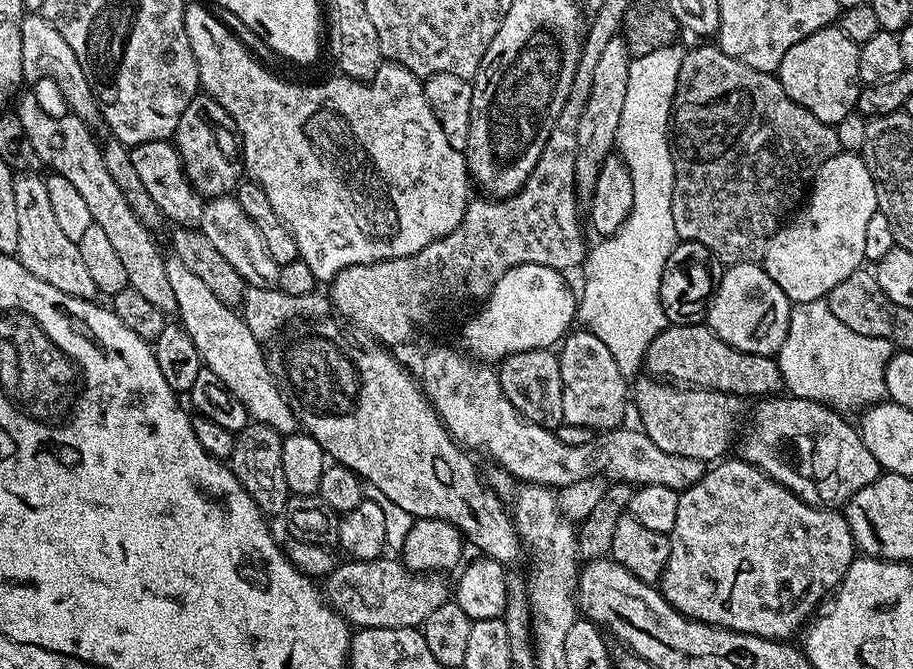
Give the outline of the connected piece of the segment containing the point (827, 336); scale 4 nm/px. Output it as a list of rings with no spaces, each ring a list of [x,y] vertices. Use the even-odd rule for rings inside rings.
[[[823,299],[793,307],[788,319],[788,333],[778,353],[778,363],[784,379],[784,388],[793,396],[823,402],[843,401],[848,404],[854,400],[868,404],[879,401],[885,395],[883,381],[878,373],[893,352],[892,341],[863,336],[842,326],[842,322],[838,322],[838,318],[834,318],[834,314],[828,309],[827,299]]]

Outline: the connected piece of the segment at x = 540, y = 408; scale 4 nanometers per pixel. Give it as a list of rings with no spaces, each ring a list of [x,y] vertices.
[[[531,348],[525,352],[510,352],[503,357],[504,365],[499,365],[498,375],[500,385],[508,396],[508,403],[512,405],[525,419],[536,423],[540,427],[555,430],[564,423],[562,414],[562,374],[560,373],[560,358],[552,348]]]

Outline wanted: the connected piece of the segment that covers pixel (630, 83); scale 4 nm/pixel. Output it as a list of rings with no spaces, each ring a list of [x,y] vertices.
[[[680,46],[659,48],[657,52],[646,52],[635,57],[630,68],[630,78],[626,82],[626,102],[622,102],[620,125],[616,131],[619,153],[624,157],[630,170],[630,182],[634,190],[632,209],[622,226],[613,236],[593,243],[582,265],[584,289],[578,292],[579,323],[594,338],[606,345],[606,350],[614,354],[618,370],[625,378],[641,371],[642,361],[648,355],[648,347],[653,338],[669,327],[668,319],[660,305],[660,283],[666,258],[676,249],[678,237],[674,226],[672,199],[674,198],[674,162],[670,143],[670,121],[672,119],[672,99],[676,93],[678,70],[682,66],[685,49]]]

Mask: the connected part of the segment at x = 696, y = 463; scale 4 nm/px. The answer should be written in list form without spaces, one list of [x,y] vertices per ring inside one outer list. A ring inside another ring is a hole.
[[[621,427],[612,430],[600,444],[596,452],[596,460],[608,471],[612,480],[625,480],[631,486],[643,486],[645,484],[657,484],[658,486],[670,486],[677,490],[683,490],[694,486],[704,476],[706,471],[705,461],[698,458],[686,458],[678,454],[670,454],[666,450],[658,450],[654,446],[651,436],[642,430],[636,432],[632,428]]]

